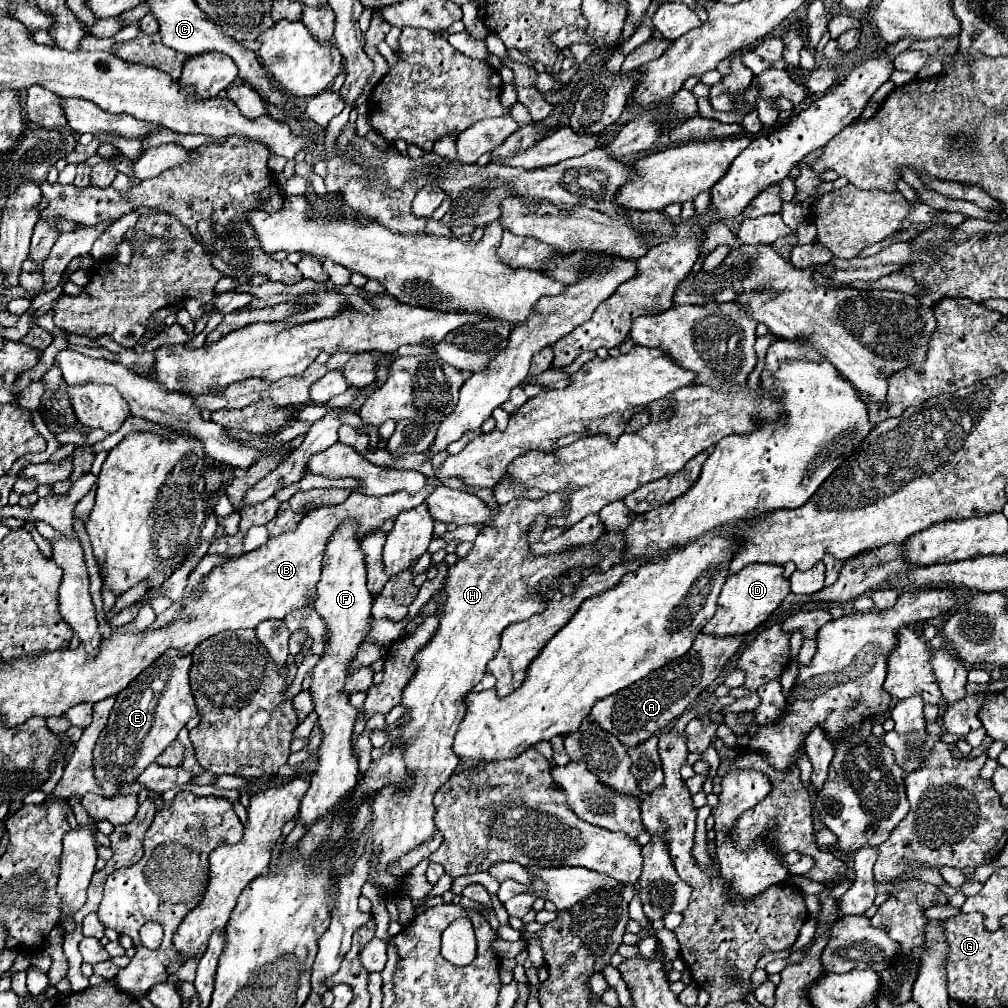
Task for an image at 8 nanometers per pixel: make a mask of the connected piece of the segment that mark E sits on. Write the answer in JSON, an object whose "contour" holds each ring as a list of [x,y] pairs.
{"contour":[[[168,649],[166,655],[160,655],[118,693],[110,719],[94,747],[94,777],[100,781],[106,797],[112,797],[118,791],[118,785],[134,783],[136,777],[176,739],[178,731],[198,715],[188,679],[190,665],[192,655],[184,657],[176,649]]]}

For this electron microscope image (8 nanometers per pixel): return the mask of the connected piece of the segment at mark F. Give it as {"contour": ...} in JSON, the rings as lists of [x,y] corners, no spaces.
{"contour":[[[346,521],[338,527],[338,531],[332,535],[332,539],[328,541],[326,547],[326,555],[324,555],[324,567],[322,567],[322,579],[318,583],[318,597],[314,601],[314,609],[318,611],[318,615],[324,619],[328,633],[326,633],[326,649],[320,657],[320,661],[316,663],[316,667],[312,669],[312,685],[310,685],[310,693],[312,693],[312,701],[314,701],[314,711],[318,715],[318,727],[322,731],[322,743],[318,747],[318,767],[314,769],[312,777],[310,777],[310,789],[306,791],[302,803],[300,803],[300,815],[298,821],[304,823],[306,827],[312,827],[316,823],[316,819],[320,817],[328,817],[328,811],[334,811],[336,803],[342,803],[346,799],[346,795],[352,791],[352,787],[358,783],[358,761],[352,749],[352,733],[354,733],[354,723],[356,723],[356,715],[358,709],[350,705],[350,693],[346,691],[346,679],[348,679],[348,667],[354,661],[362,641],[366,639],[368,631],[370,631],[370,607],[372,607],[372,595],[366,589],[366,567],[364,567],[364,553],[360,549],[360,543],[356,539],[356,523]]]}

